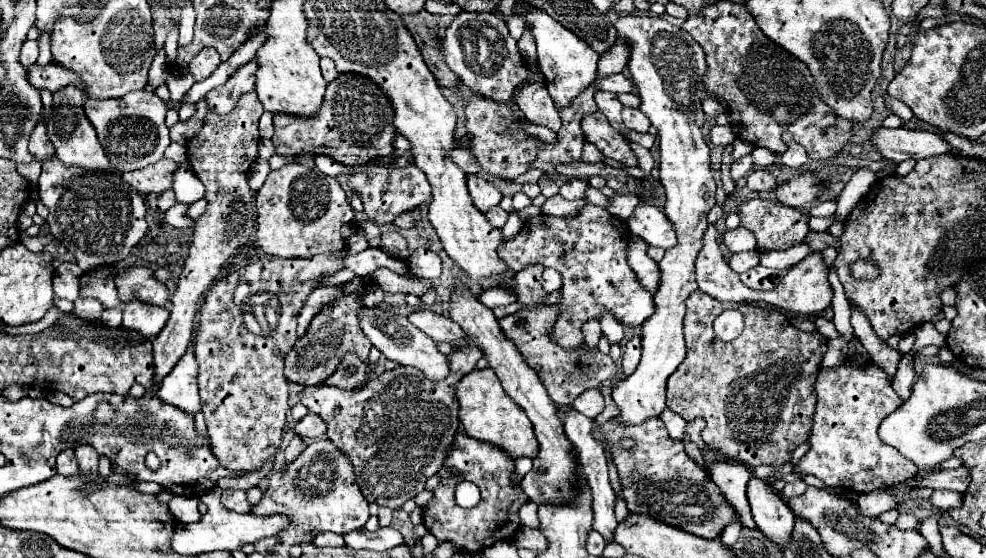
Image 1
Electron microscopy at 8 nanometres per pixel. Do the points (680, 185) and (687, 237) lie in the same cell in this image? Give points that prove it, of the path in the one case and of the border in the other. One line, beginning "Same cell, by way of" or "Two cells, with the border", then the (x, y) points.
Same cell, by way of (685, 213)

